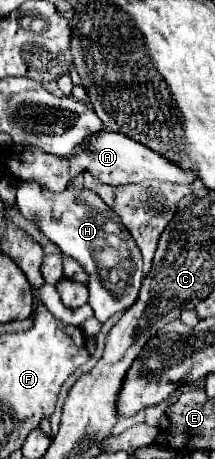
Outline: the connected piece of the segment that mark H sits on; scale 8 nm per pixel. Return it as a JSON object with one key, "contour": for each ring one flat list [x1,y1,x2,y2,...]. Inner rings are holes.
{"contour":[[36,183,18,185,18,209,28,221,36,221,42,233,58,245,58,249,76,259,90,275,88,281,88,305,98,321,108,321,114,313,126,311,138,299,142,285,142,253,120,223,120,217,92,191,68,187,62,193,40,189],[112,227,122,227,122,239,112,235]]}

